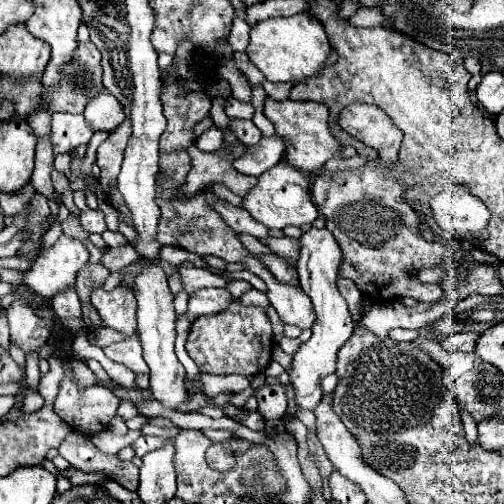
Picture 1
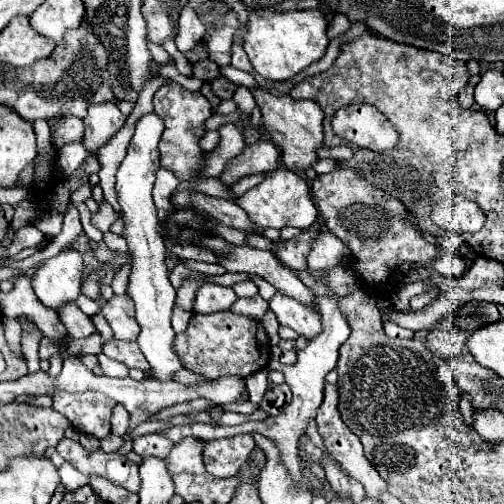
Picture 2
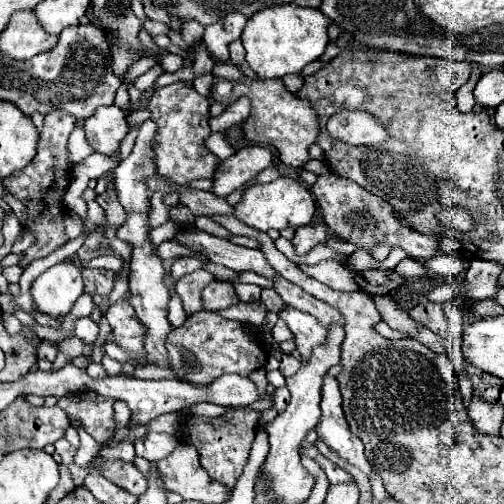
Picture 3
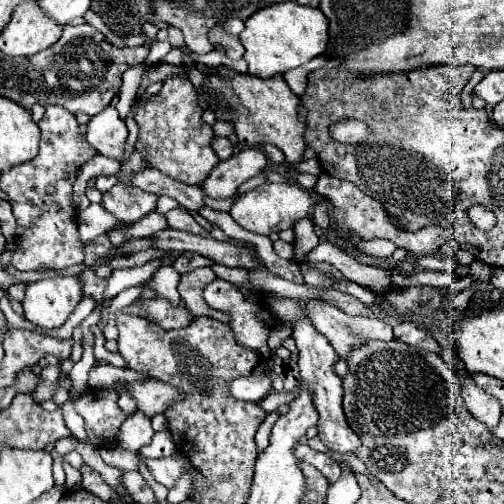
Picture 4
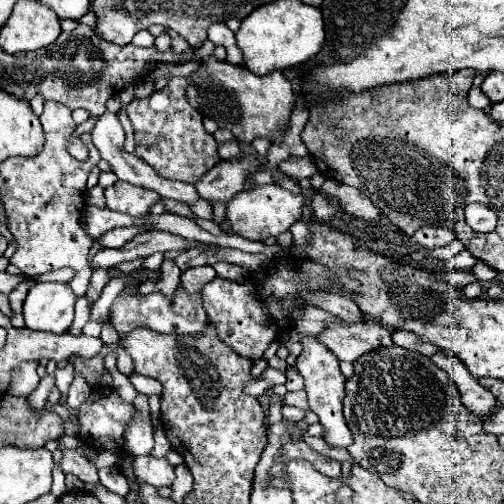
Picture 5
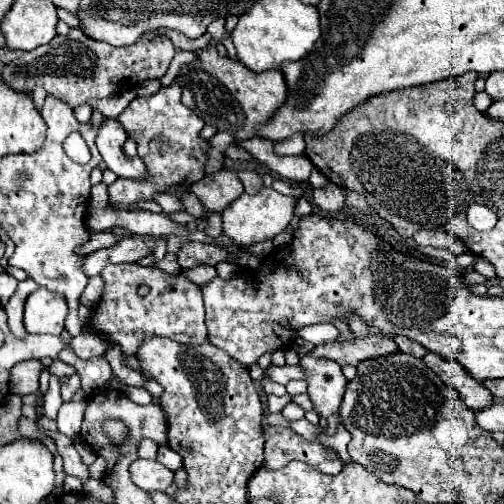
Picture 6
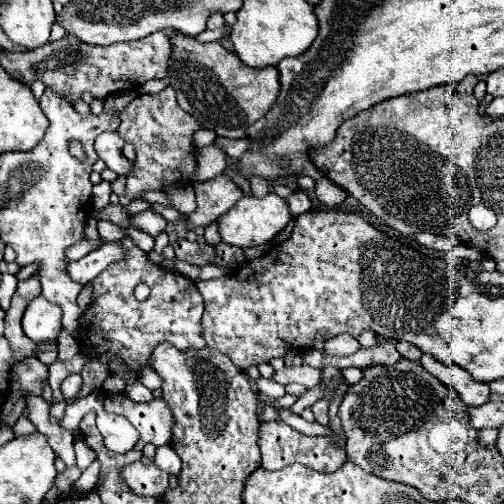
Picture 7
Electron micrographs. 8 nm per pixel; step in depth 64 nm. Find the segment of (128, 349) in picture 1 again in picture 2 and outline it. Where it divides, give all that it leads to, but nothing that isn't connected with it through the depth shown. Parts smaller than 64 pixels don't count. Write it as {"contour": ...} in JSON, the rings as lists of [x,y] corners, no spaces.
{"contour":[[[113,338],[104,345],[103,353],[108,358],[124,362],[128,368],[148,370],[148,362],[146,362],[144,354],[140,352],[137,342],[121,341]]]}

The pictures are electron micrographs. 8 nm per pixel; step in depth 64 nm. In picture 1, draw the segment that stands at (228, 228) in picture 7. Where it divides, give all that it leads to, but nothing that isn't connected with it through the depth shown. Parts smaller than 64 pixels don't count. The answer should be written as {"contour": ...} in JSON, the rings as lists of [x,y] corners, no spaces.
{"contour":[[[286,160],[272,166],[270,170],[266,170],[258,178],[258,184],[248,192],[242,206],[258,222],[262,222],[268,228],[300,226],[300,224],[306,224],[306,222],[314,222],[316,216],[318,216],[318,210],[316,210],[316,206],[312,204],[312,198],[310,198],[310,182],[308,182],[308,178],[300,170],[286,164]]]}

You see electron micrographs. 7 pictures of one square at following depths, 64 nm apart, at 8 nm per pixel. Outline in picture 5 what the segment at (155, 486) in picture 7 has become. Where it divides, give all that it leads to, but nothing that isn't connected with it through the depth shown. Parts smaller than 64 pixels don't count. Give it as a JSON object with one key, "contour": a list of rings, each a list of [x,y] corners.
{"contour":[[[136,456],[134,458],[134,472],[138,482],[152,484],[156,488],[160,486],[172,486],[176,474],[176,466],[172,466],[166,458],[154,458],[154,456]]]}

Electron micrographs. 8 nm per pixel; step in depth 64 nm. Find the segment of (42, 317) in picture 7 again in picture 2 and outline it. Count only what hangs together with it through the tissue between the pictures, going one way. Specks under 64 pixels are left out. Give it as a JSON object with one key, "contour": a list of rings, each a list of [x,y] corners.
{"contour":[[[76,248],[60,250],[56,256],[44,260],[30,278],[38,300],[54,310],[70,300],[76,300],[84,274],[82,262],[84,254]]]}

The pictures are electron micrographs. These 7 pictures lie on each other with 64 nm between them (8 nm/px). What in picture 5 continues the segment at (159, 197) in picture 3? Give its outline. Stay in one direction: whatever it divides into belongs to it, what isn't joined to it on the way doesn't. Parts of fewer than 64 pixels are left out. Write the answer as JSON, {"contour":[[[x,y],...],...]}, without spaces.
{"contour":[[[128,226],[128,228],[114,228],[110,232],[106,232],[104,236],[98,238],[98,242],[102,246],[108,246],[108,248],[120,248],[124,246],[130,238],[136,238],[138,234],[144,234],[146,230],[150,230],[148,226]]]}

